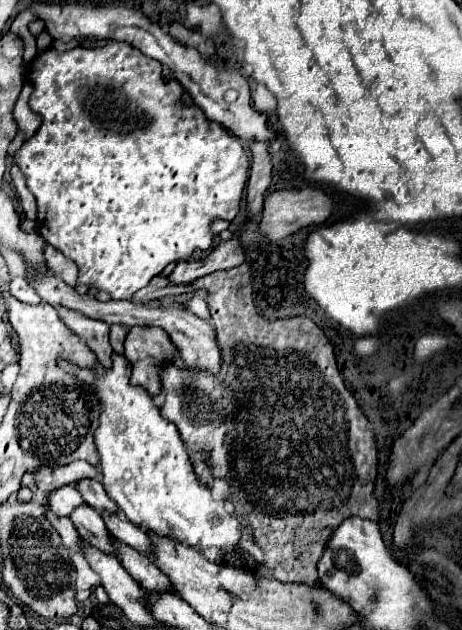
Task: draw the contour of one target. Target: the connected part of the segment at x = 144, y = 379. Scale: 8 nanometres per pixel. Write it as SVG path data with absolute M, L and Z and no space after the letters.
M131 327L124 342L124 356L132 364L130 382L146 388L150 396L158 394L162 368L174 362L176 352L176 346L162 328Z

